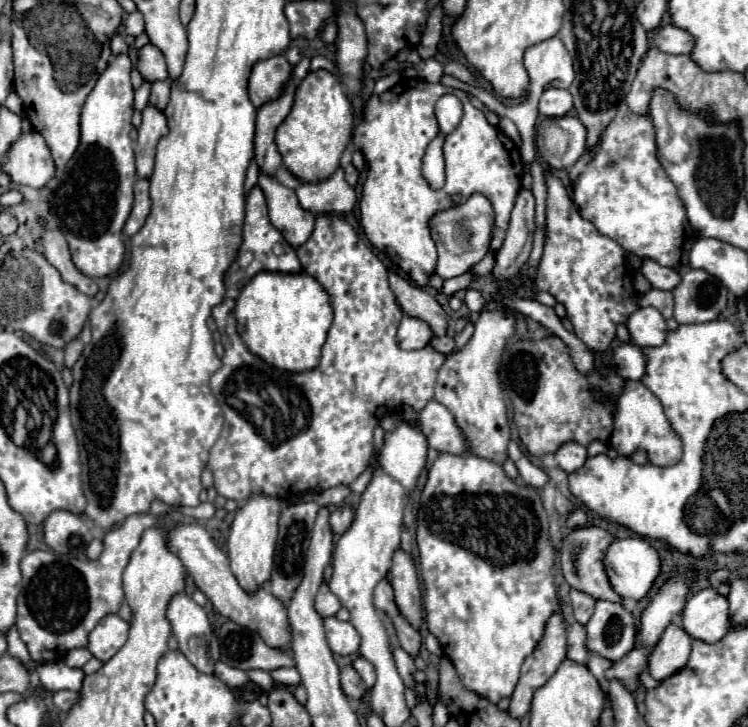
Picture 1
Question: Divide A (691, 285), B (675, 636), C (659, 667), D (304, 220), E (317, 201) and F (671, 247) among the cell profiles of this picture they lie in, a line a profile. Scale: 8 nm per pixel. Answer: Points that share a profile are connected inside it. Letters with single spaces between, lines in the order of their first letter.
A
B C
D
E
F

